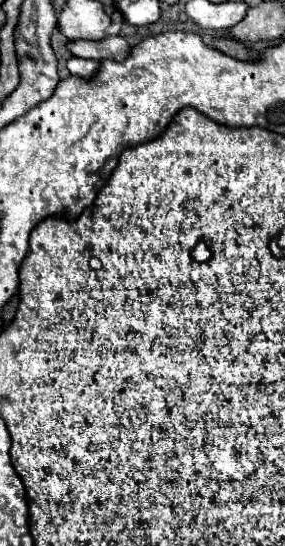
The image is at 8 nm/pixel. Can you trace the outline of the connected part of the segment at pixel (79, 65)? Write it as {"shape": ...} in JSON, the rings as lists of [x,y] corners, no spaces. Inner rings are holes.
{"shape":[[[71,57],[67,61],[67,67],[73,75],[83,75],[83,77],[91,77],[95,75],[99,63],[97,61],[91,61],[91,59],[81,59],[81,57]]]}

